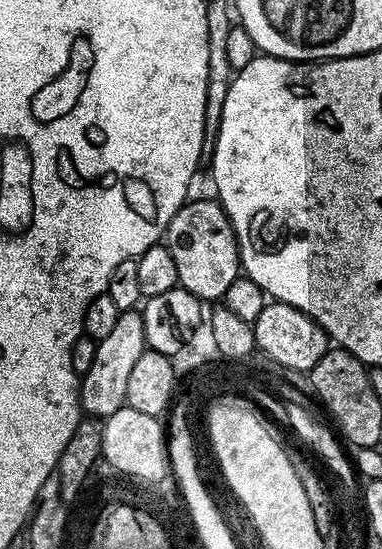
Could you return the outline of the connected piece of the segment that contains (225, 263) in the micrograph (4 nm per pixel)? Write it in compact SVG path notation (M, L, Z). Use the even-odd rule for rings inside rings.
M192 198L184 203L181 209L177 209L173 221L169 221L165 236L166 247L172 255L174 264L177 265L178 286L195 295L200 301L207 301L207 299L222 300L223 295L229 289L229 285L233 285L233 281L240 278L241 275L239 246L237 245L237 237L233 233L233 225L218 198L210 198Z

